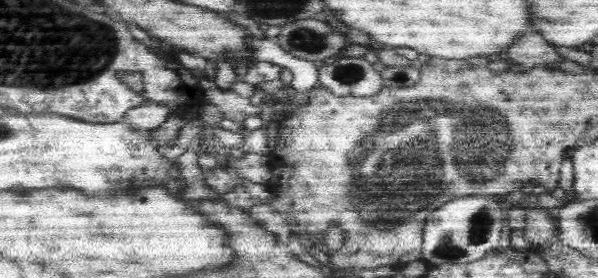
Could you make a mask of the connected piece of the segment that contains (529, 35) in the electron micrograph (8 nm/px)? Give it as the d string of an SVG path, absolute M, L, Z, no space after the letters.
M522 31L518 37L510 39L506 45L506 55L516 61L516 64L523 64L528 69L542 64L554 64L562 57L556 57L555 51L540 35L534 35L532 31Z

